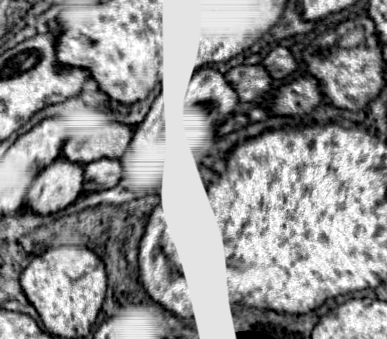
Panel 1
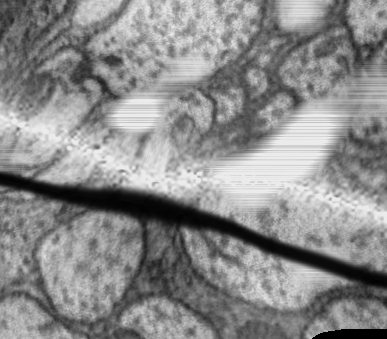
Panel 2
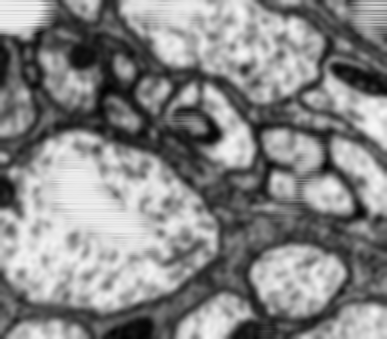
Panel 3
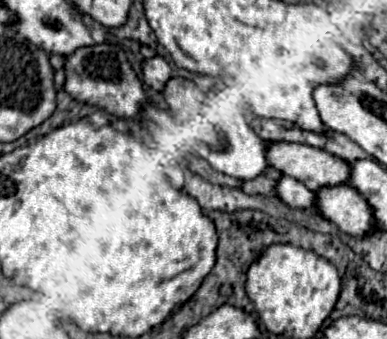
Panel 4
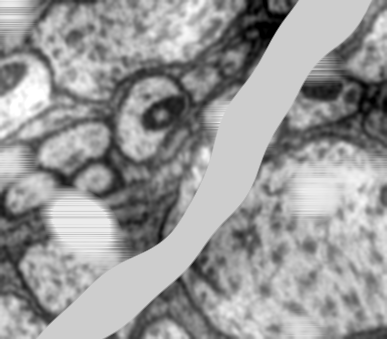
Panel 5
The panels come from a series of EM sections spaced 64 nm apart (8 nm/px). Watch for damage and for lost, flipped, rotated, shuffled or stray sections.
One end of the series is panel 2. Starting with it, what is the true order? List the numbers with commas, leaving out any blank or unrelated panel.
2, 1, 3, 5, 4

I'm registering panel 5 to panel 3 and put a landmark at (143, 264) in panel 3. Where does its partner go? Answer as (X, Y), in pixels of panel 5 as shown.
(246, 295)

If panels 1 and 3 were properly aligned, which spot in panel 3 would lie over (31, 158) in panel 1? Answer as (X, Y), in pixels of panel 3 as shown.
(346, 162)

